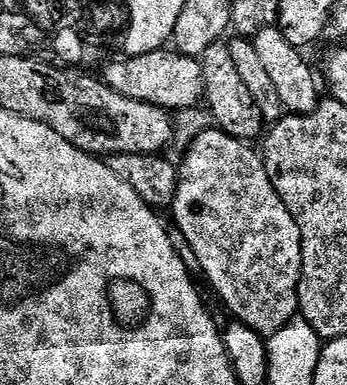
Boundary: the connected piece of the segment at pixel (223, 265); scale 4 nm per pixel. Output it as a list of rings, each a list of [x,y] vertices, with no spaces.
[[[210,128],[205,130],[193,143],[189,146],[189,151],[185,154],[185,163],[180,163],[179,173],[177,175],[177,195],[171,207],[171,213],[175,221],[176,229],[183,232],[183,236],[187,236],[187,244],[191,244],[195,256],[199,256],[199,264],[201,265],[201,274],[203,278],[213,285],[215,293],[221,297],[221,302],[234,315],[236,321],[245,323],[252,330],[256,330],[262,336],[272,336],[278,332],[284,331],[284,326],[292,320],[293,316],[298,313],[297,305],[297,285],[300,282],[301,274],[301,229],[291,216],[291,212],[287,210],[286,204],[275,192],[275,188],[271,184],[271,180],[265,171],[265,163],[262,155],[252,150],[252,145],[246,144],[242,139],[233,138],[230,134],[224,134],[222,130]]]

